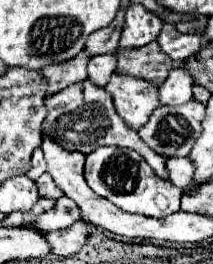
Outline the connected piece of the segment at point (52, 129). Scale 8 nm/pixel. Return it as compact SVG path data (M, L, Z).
M80 81L76 85L70 85L62 91L58 91L56 95L48 97L44 101L46 109L48 109L48 115L42 123L42 135L54 139L58 145L62 145L64 149L68 151L78 151L78 153L92 153L96 147L100 145L116 145L116 147L128 147L128 149L134 149L138 151L146 163L154 169L154 173L160 177L160 179L166 179L168 181L168 169L166 169L166 159L162 155L156 155L150 147L144 147L144 143L140 143L140 137L136 131L132 131L118 115L116 115L116 109L112 105L112 97L96 87L94 83L88 83L86 81Z

